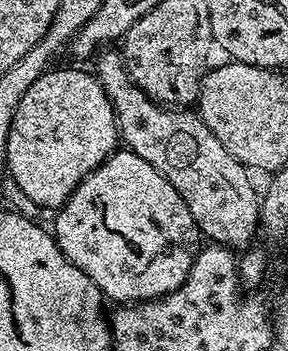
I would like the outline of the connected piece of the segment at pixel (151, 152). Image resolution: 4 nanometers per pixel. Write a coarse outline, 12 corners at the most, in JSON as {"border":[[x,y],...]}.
{"border":[[118,50],[93,71],[126,150],[189,205],[204,240],[260,230],[260,192],[194,110],[152,101]]}

